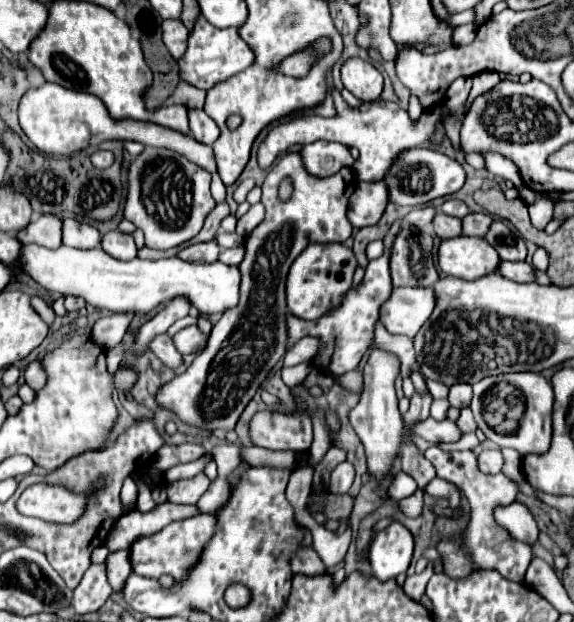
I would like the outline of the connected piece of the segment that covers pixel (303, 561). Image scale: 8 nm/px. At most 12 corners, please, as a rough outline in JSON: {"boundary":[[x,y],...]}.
{"boundary":[[298,548],[292,572],[322,576],[326,566],[312,548]]}

